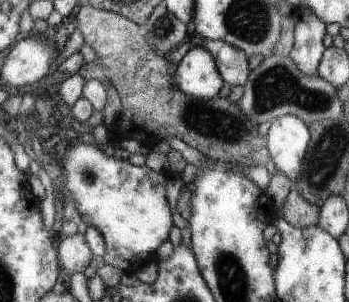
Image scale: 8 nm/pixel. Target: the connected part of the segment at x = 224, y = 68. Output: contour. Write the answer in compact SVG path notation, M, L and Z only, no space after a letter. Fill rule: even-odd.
M204 40L201 46L213 56L222 81L233 86L243 86L248 75L248 57L239 49L220 40Z

